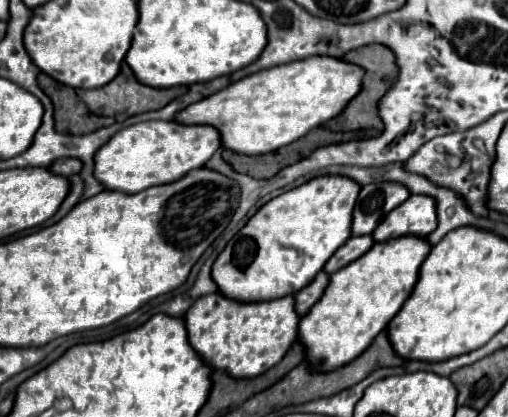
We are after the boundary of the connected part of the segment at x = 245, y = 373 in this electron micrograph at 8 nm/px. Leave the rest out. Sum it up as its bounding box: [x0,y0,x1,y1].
[184,293,300,379]

